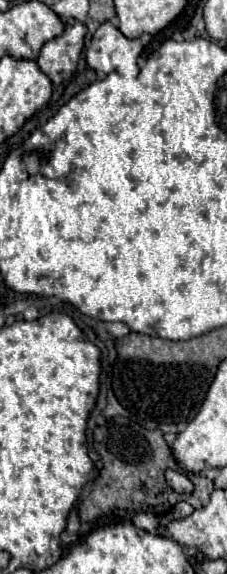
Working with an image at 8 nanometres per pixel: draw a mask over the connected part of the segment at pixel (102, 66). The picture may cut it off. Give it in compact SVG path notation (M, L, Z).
M105 22L95 30L85 58L95 72L117 72L125 78L135 78L139 72L137 58L149 40L149 34L129 40L111 22Z

